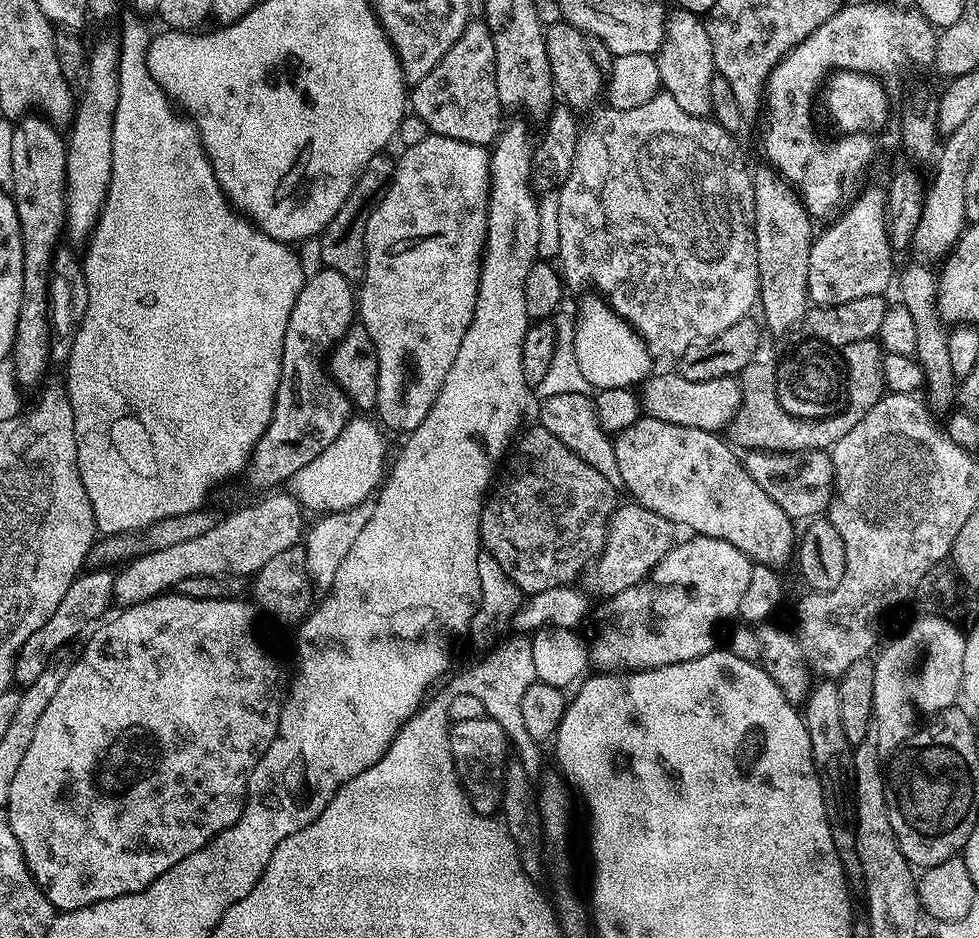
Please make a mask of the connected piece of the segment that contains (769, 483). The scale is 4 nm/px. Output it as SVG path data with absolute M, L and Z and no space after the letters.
M749 451L743 457L743 464L751 478L758 482L762 490L770 496L786 512L793 522L807 522L821 514L827 513L828 504L832 501L836 475L831 455L823 452L757 452Z

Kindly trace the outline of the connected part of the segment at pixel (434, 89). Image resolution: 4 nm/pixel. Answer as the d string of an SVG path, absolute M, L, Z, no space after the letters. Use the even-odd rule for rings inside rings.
M470 22L462 38L410 92L411 111L425 123L429 133L458 142L491 145L501 127L502 105L494 74L492 34L482 22Z

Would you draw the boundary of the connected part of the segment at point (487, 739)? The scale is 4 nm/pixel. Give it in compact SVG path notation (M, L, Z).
M488 714L470 718L470 722L455 722L450 728L450 746L456 759L456 767L466 781L466 788L476 811L488 814L499 809L504 799L504 785L510 767L510 741L502 726Z

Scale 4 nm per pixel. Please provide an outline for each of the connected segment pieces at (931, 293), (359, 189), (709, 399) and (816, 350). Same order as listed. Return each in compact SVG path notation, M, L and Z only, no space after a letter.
M912 264L904 273L899 273L898 284L900 280L900 296L899 303L904 305L906 310L910 310L910 318L914 318L914 326L918 330L918 346L916 347L915 359L924 374L924 384L928 396L926 395L926 403L929 409L935 410L937 413L947 413L953 407L954 401L958 396L958 377L954 374L954 370L950 370L950 346L948 345L949 329L944 323L944 319L940 317L940 306L938 303L938 276L934 271L931 272L924 264Z
M388 154L375 156L361 172L352 193L346 198L344 205L334 214L334 218L325 226L318 237L320 243L320 264L326 268L338 270L346 279L356 282L364 275L364 235L366 234L366 222L370 218L372 209L377 203L378 197L385 191L390 177L394 171L393 157Z
M676 370L658 372L649 375L638 392L643 411L649 417L678 426L719 433L722 430L720 428L727 429L731 425L740 410L740 386L731 376L694 382Z
M807 341L776 368L776 397L790 416L820 419L835 415L847 399L843 357L820 341Z

